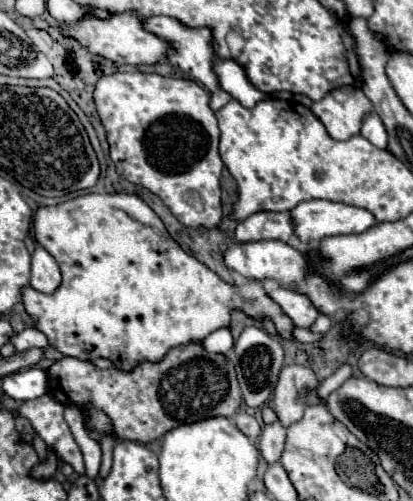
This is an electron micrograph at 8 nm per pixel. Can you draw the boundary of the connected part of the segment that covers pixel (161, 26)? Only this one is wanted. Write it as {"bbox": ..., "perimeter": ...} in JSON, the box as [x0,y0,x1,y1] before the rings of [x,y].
{"bbox":[143,17,219,89],"perimeter":[[[151,17],[143,23],[143,27],[153,33],[153,35],[159,35],[161,39],[169,41],[173,45],[173,53],[169,53],[169,63],[187,71],[193,79],[201,81],[207,89],[213,89],[213,87],[219,87],[217,83],[217,75],[213,71],[215,67],[215,53],[213,53],[213,47],[211,47],[211,31],[207,27],[201,27],[201,29],[191,29],[191,27],[185,27],[181,25],[177,19],[173,17]]]}

